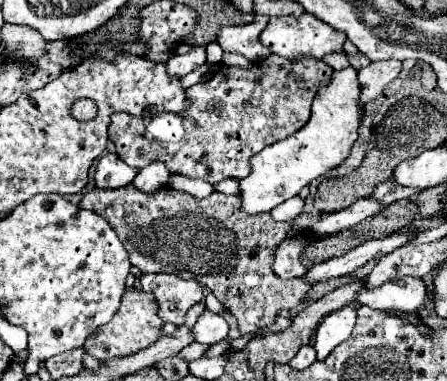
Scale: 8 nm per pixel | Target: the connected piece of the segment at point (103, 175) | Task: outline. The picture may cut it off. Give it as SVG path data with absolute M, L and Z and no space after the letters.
M106 153L94 173L96 179L96 187L124 187L128 183L132 183L132 179L136 177L136 169L128 167L116 153Z

